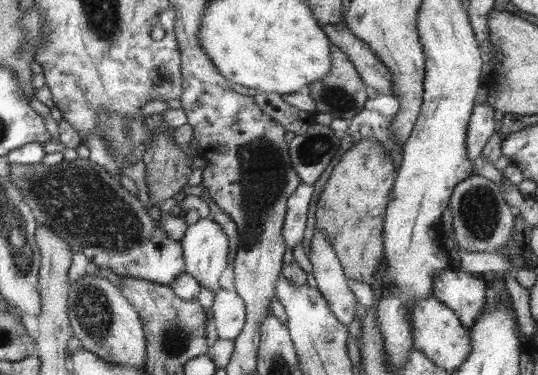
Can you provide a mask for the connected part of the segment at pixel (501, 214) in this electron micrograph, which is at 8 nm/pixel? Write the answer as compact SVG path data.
M473 174L457 184L449 205L453 215L455 244L467 252L494 253L514 233L516 211L505 201L501 189L484 176Z

